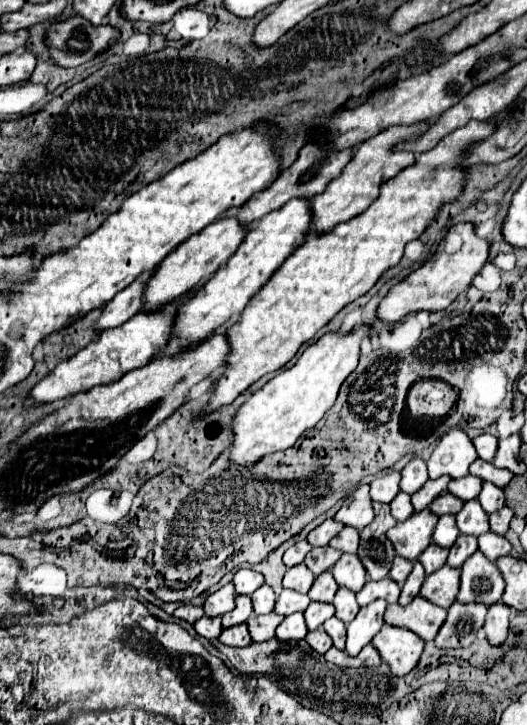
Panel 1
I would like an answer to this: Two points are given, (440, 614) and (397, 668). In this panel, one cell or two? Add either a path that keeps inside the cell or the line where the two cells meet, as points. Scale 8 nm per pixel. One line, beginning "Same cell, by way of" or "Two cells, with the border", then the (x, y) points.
Two cells, with the border (385, 622), (389, 623), (391, 626), (394, 627), (410, 630), (413, 634), (418, 635), (419, 638), (422, 638), (423, 642), (425, 642)

